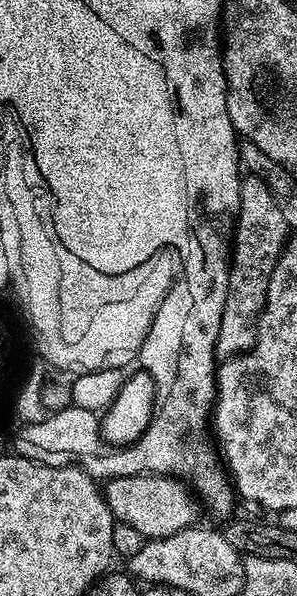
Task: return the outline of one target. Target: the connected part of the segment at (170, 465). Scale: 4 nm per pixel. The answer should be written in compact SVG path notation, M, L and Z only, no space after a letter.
M206 254L202 256L200 266L187 268L190 276L198 276L198 332L184 332L184 363L178 364L175 385L153 413L153 419L143 435L132 444L108 450L112 452L95 450L89 453L86 469L95 480L105 482L121 476L147 474L173 476L197 493L205 511L207 508L214 516L231 515L229 512L234 508L236 493L208 435L208 421L212 416L214 396L218 392L220 357L216 350L216 338L220 334L220 318L224 314L228 294L231 255Z

